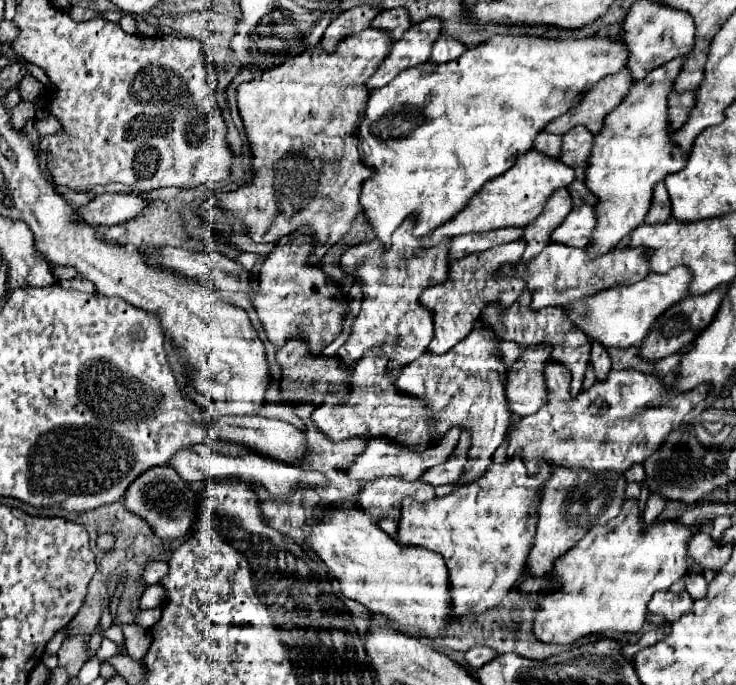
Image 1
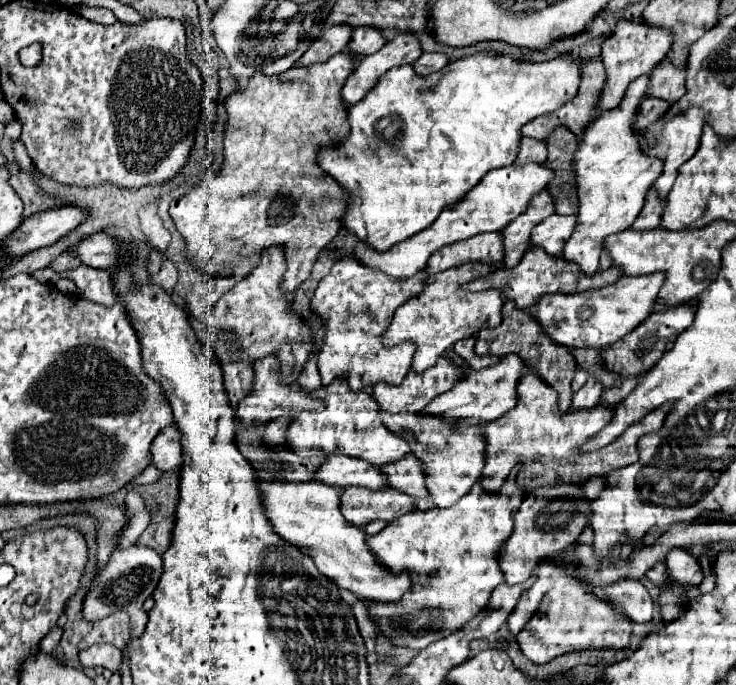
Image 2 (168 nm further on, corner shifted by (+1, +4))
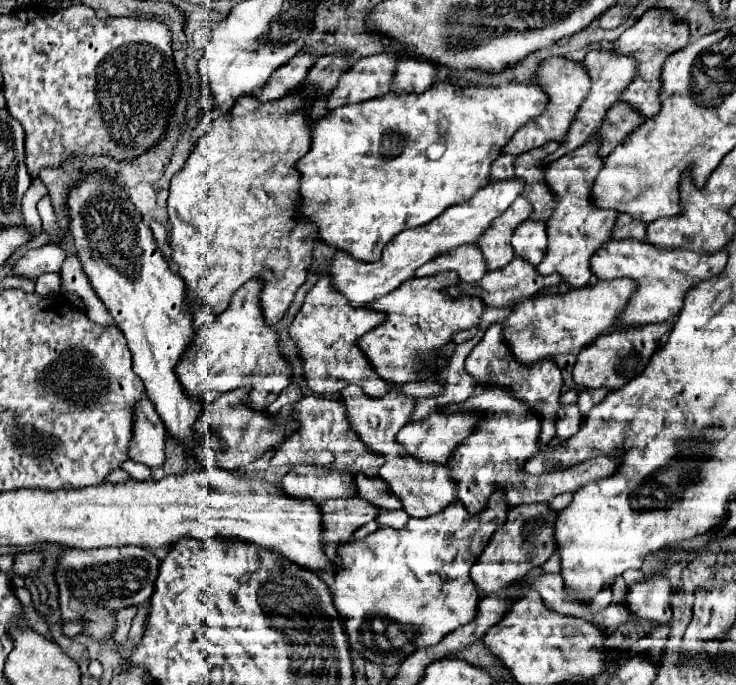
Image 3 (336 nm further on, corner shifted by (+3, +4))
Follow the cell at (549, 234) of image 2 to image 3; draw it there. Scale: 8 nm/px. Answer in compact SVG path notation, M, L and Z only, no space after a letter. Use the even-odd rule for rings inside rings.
M526 220L514 230L512 236L512 248L516 256L532 264L540 264L540 260L544 260L546 242L548 242L548 234L544 232L544 222Z

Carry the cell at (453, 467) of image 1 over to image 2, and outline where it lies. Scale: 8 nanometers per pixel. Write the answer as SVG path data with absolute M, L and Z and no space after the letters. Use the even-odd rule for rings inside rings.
M414 454L404 456L398 464L382 466L380 472L386 476L386 486L394 488L398 492L404 492L408 496L416 498L428 498L426 488L422 488L422 466L418 464L418 458Z

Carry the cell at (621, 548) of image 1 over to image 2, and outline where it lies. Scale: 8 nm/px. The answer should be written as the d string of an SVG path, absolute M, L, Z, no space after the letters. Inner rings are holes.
M542 562L536 566L536 582L534 586L522 594L522 600L518 602L516 610L512 612L512 616L508 618L508 626L510 632L514 632L516 642L522 650L522 654L534 662L534 664L546 664L562 654L568 652L580 652L580 650L620 650L620 648L628 648L630 642L630 628L632 622L626 620L626 616L622 616L612 604L600 602L596 596L592 596L588 590L590 586L586 586L584 582L580 582L574 574L574 566L556 566L552 562Z

